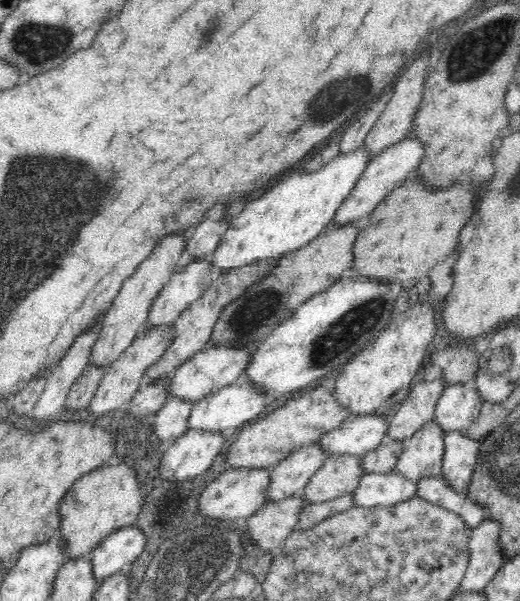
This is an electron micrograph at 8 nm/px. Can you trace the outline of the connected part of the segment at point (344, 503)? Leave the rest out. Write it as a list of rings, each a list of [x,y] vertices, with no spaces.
[[[351,494],[342,495],[338,499],[324,501],[324,503],[305,504],[302,511],[300,511],[294,529],[312,529],[312,527],[316,527],[318,523],[322,523],[322,521],[336,515],[336,513],[346,511],[352,505]]]

